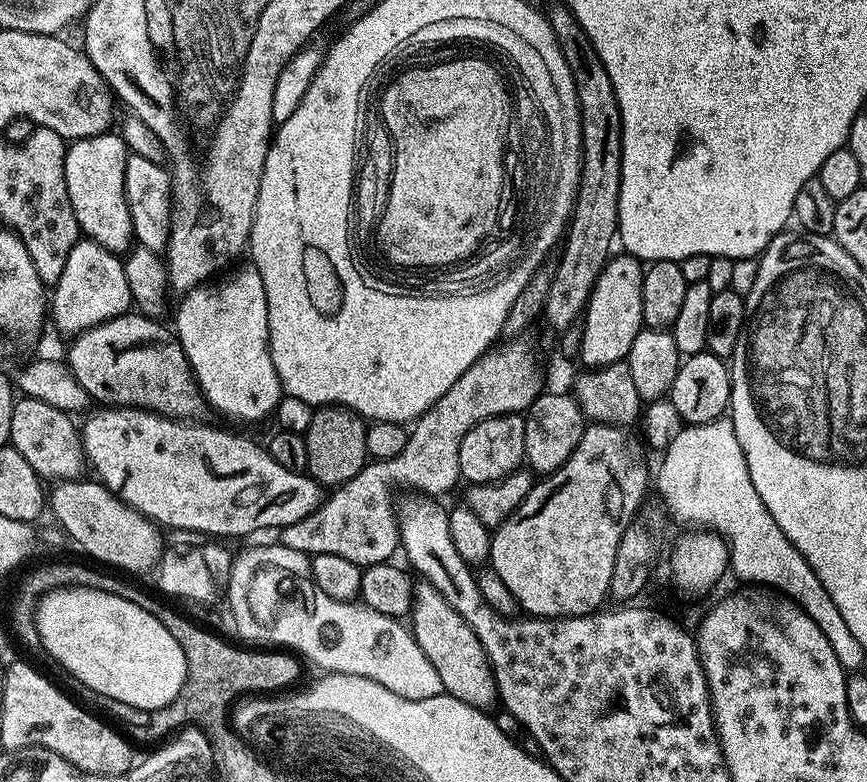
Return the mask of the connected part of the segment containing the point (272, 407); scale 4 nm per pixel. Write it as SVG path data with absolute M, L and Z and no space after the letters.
M247 267L238 269L233 276L220 278L225 280L217 279L185 293L176 308L174 331L184 357L188 359L188 366L192 369L192 377L196 379L203 403L205 400L214 411L232 420L264 420L275 413L282 389L274 370L274 362L270 358L266 286L262 286L262 274L258 274L256 267Z

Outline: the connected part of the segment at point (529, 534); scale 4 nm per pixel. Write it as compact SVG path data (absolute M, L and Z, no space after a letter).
M589 423L585 427L582 438L574 450L574 454L570 454L570 458L566 458L565 464L557 468L556 471L537 479L533 483L530 494L526 494L526 498L516 507L514 512L504 520L499 528L492 532L490 566L496 571L498 578L506 586L509 597L513 601L516 599L528 611L525 613L529 617L555 618L558 616L586 616L590 612L597 611L603 605L600 603L603 602L604 598L606 600L606 597L609 595L611 575L614 573L614 562L615 556L618 554L619 542L623 538L624 531L627 530L637 513L641 511L642 505L646 500L644 498L644 491L647 490L648 484L650 488L650 468L648 472L648 464L644 461L645 445L639 439L636 441L628 432L631 431L619 424Z

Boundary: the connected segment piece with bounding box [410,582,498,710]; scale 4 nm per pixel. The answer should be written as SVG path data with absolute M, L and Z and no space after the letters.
M420 582L420 585L417 583L412 589L411 620L411 634L418 642L418 646L422 646L422 654L426 654L426 658L430 658L431 664L434 665L434 670L438 670L438 678L442 678L444 692L458 698L458 702L466 702L466 706L474 706L481 710L491 709L491 704L495 705L498 700L496 680L492 677L492 668L488 665L481 643L470 630L470 626L462 622L462 618L453 610L450 602L446 602L446 598L442 598L442 594L438 594L438 590L434 590L434 586L430 586L427 582Z

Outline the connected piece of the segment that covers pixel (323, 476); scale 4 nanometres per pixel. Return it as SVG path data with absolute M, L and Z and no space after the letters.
M320 406L313 411L310 426L302 433L306 444L307 475L328 490L350 482L369 463L365 421L356 413L339 406Z

